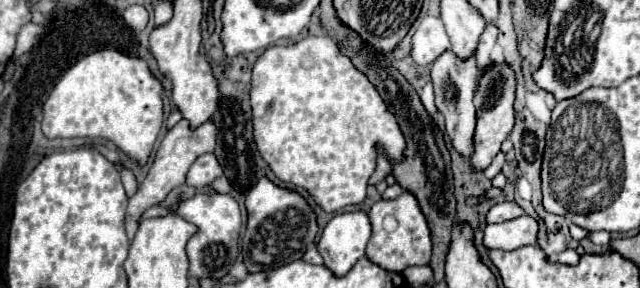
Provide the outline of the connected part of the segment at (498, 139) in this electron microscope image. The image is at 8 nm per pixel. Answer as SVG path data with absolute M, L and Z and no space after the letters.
M503 63L501 67L491 67L479 81L479 89L475 93L473 105L477 109L477 127L475 127L475 135L473 135L473 155L469 157L471 167L475 171L485 171L493 157L499 153L501 143L507 139L507 135L513 129L513 121L515 121L515 111L513 111L513 103L515 103L515 77L513 71L509 69L507 63Z

